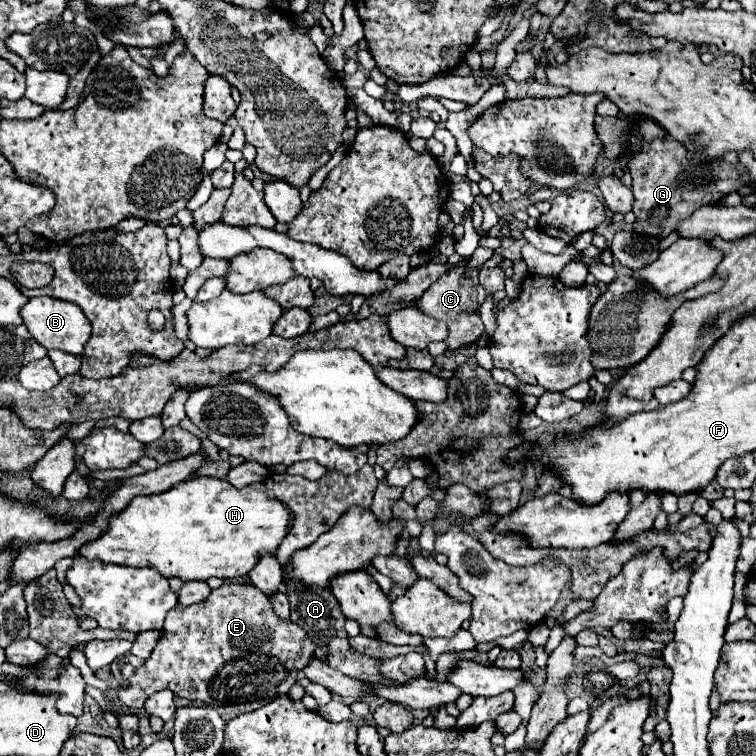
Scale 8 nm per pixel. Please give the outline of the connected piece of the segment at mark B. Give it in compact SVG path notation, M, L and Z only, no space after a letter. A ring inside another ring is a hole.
M46 296L44 298L30 298L26 302L26 306L22 308L22 318L24 318L24 324L26 324L28 332L46 350L54 350L56 348L56 350L70 352L70 354L82 354L84 344L90 338L90 320L72 302L64 302L64 300L56 300L56 298L46 298Z

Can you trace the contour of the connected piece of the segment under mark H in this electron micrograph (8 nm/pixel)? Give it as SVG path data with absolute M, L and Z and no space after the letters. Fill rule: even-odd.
M194 476L164 494L134 498L124 512L110 518L108 530L96 540L82 544L78 554L106 564L148 566L160 576L176 576L184 582L214 576L236 580L248 576L258 562L260 550L274 554L290 526L292 516L288 508L280 500L268 498L262 484L238 490L228 480Z

